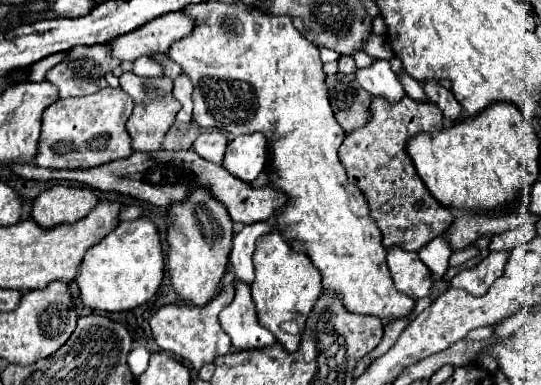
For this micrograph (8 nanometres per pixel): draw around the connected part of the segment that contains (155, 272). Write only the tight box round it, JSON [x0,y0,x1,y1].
[78,217,164,311]

